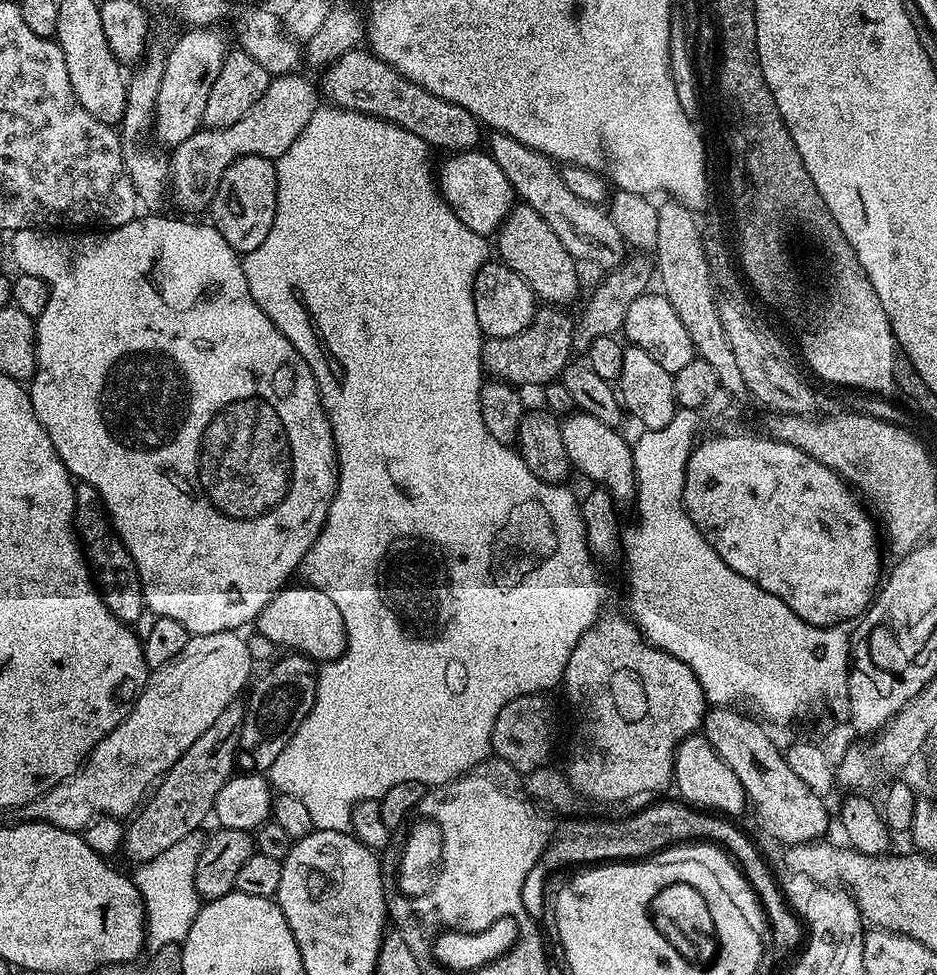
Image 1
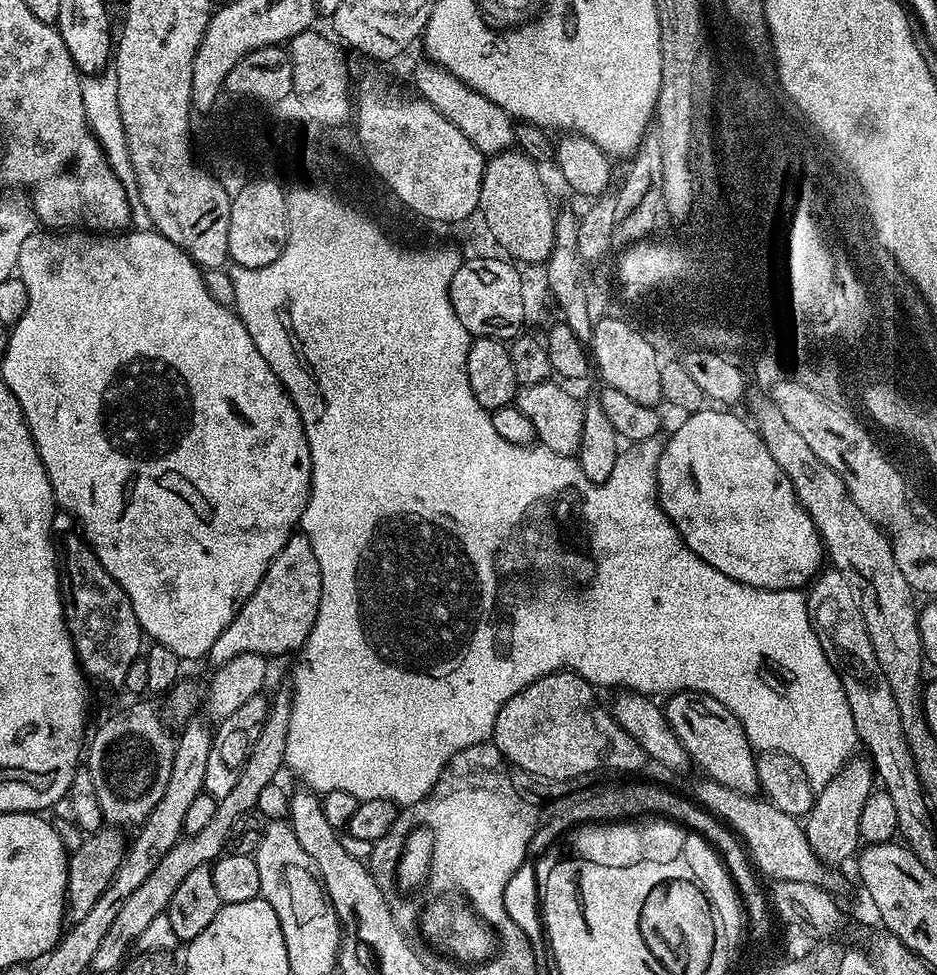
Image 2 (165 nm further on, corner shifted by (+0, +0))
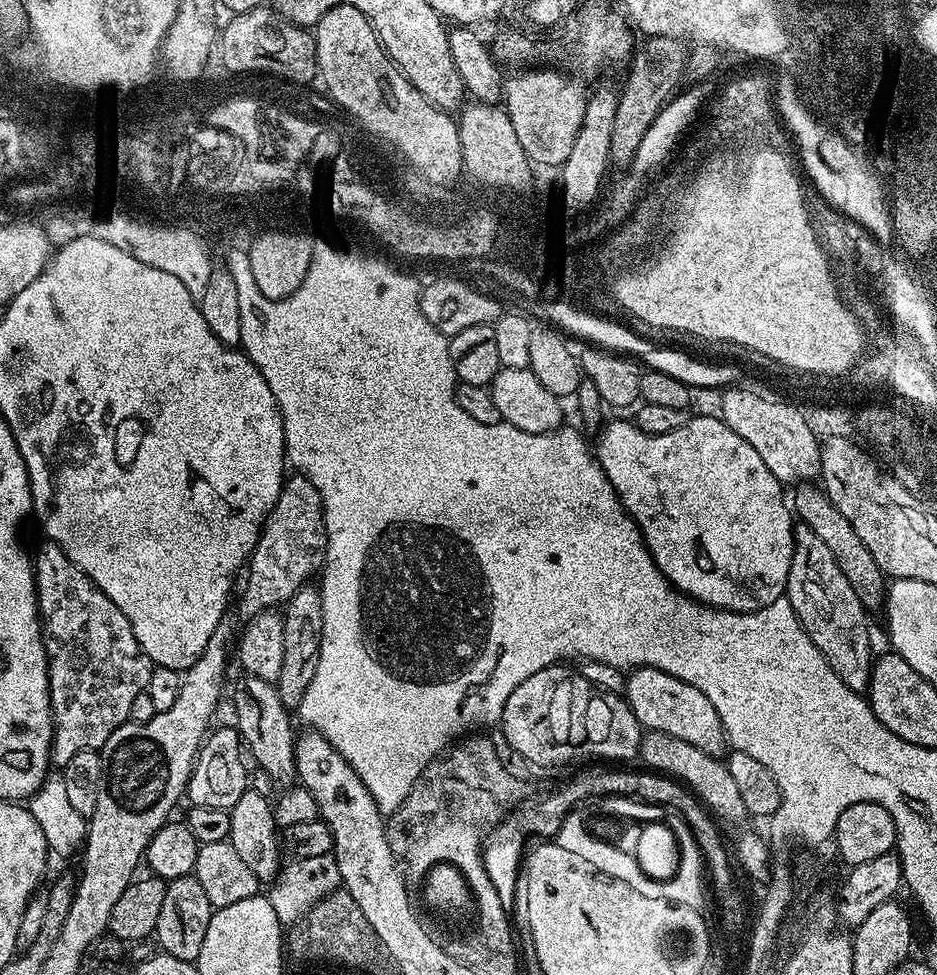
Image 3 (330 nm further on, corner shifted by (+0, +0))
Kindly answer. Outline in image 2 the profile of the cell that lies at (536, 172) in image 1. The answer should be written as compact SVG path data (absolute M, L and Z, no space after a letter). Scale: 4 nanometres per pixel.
M423 63L416 68L415 91L419 99L434 106L434 110L438 110L442 118L454 122L454 126L458 126L458 130L462 130L462 134L466 134L466 138L470 138L470 142L474 142L474 146L484 153L485 157L497 156L500 152L509 151L515 145L514 121L506 114L506 110L502 110L502 106L490 102L490 98L478 94L478 90L463 84L439 64Z

